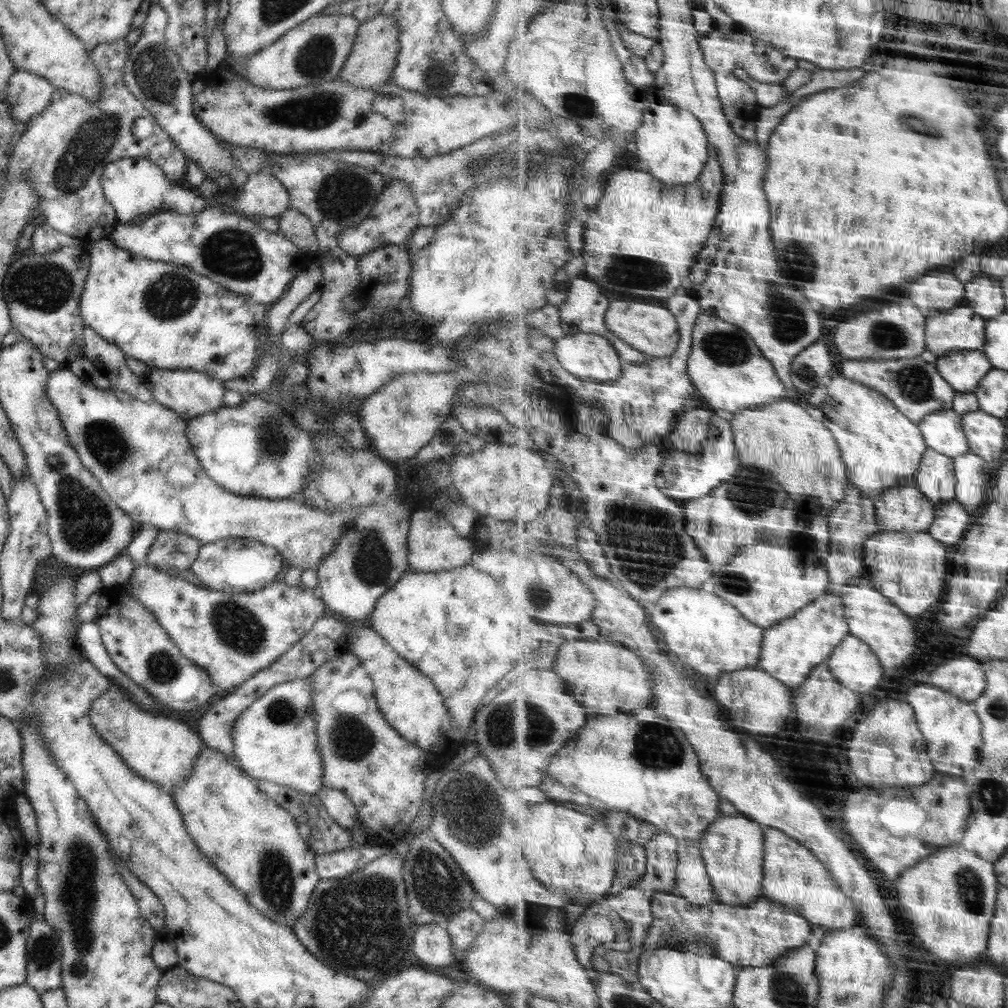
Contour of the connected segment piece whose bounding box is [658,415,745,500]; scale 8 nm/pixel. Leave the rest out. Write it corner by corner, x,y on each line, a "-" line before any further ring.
714,415
711,420
709,439
706,440
702,454
692,454
685,450
675,450
673,448
673,437
666,437
663,448
668,450
669,458
660,473
660,481
658,486
666,488
662,492
670,492
670,496
674,498
684,498
684,500
692,500
692,498
704,498
708,494
712,494
712,490
716,490
722,482
728,482
736,476
743,466
745,466
740,456
740,451
735,439
735,430
733,424

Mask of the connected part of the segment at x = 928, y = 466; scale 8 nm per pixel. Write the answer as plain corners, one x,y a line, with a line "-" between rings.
929,448
916,477
916,484
938,507
938,502
954,501
956,498
956,471
955,457

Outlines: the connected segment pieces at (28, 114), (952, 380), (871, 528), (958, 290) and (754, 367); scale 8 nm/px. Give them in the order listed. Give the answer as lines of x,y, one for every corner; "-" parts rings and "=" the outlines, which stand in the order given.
15,70
7,86
5,101
13,112
19,134
25,129
30,118
51,103
54,91
55,88
48,79
36,73
=
957,351
939,357
936,361
942,376
960,393
974,393
989,372
995,369
993,361
982,351
=
856,484
848,485
848,494
844,501
840,503
840,508
834,510
834,516
829,518
831,526
831,543
830,554
827,558
828,570
831,574
831,584
835,590
840,590
853,582
854,578
860,578
864,572
864,546
867,544
868,538
875,535
881,530
878,522
877,508
872,497
865,495
=
930,274
912,286
912,300
927,317
940,316
967,303
967,284
955,274
=
702,315
697,320
694,331
693,354
690,357
690,376
697,385
698,392
705,402
713,409
722,408
737,413
765,404
774,404
782,399
793,398
789,396
786,384
782,382
774,363
756,345
754,338
737,324
730,324
719,316

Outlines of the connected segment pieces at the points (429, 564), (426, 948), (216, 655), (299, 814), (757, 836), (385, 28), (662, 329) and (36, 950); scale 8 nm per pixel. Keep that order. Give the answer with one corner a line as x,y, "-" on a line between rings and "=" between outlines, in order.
418,510
411,514
407,556
410,571
440,572
461,567
472,561
474,552
468,538
460,536
440,511
=
440,924
417,925
411,937
413,940
411,952
424,964
448,966
458,957
448,931
=
150,565
134,567
130,578
120,586
128,596
139,600
158,619
158,623
167,632
180,652
194,664
203,668
211,680
216,692
232,690
255,672
270,666
286,649
296,644
306,632
312,629
320,618
329,611
320,598
318,590
304,585
293,587
282,577
266,583
257,591
216,591
190,582
185,578
174,576
164,570
158,570
=
255,779
257,787
278,806
286,809
298,826
301,827
303,839
310,843
311,850
314,854
326,854
332,851
342,850
352,846
351,835
346,831
345,827
340,826
324,808
321,798
316,794
306,794
298,792
293,788
288,788
279,784
274,784
266,780
=
746,814
727,816
709,826
701,840
703,855
718,901
747,907
765,895
766,826
=
378,14
360,24
354,45
347,56
348,60
346,60
344,68
340,70
337,79
366,90
380,88
384,83
390,81
392,70
398,62
397,56
400,47
398,36
400,36
398,21
392,17
386,17
386,15
=
620,299
611,301
610,310
607,312
607,325
622,340
650,356
672,356
682,340
677,316
668,307
658,304
=
33,909
33,921
31,922
31,929
29,937
27,938
28,950
28,964
26,971
28,971
28,978
26,984
28,987
37,990
50,991
60,989
62,982
62,947
59,946
59,937
57,932
45,922
44,915
35,915

